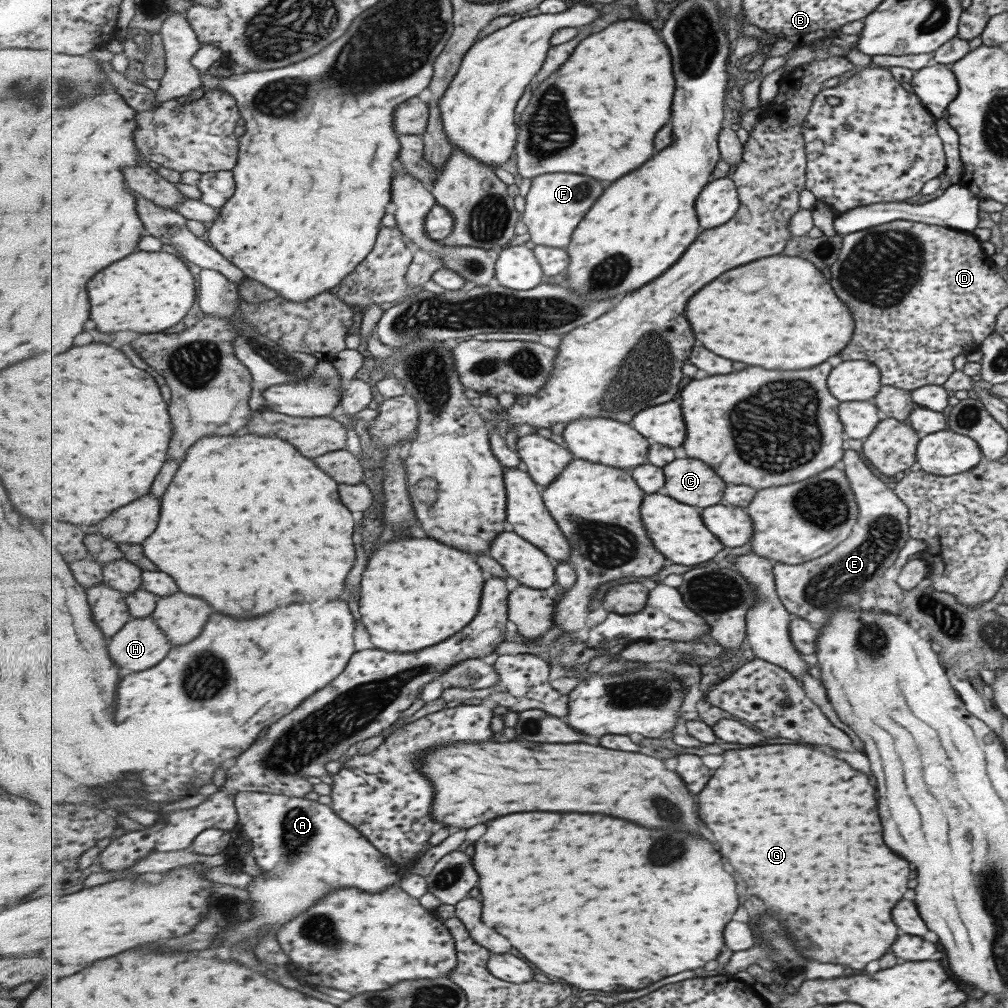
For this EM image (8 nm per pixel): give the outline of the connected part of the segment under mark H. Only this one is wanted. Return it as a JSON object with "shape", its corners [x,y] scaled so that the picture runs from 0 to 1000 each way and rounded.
{"shape":[[[151,612],[132,614],[108,635],[108,647],[123,669],[156,661],[172,643],[170,633]]]}

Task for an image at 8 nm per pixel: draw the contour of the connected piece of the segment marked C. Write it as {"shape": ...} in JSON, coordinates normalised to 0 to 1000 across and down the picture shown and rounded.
{"shape":[[[676,451],[670,458],[657,464],[662,480],[654,488],[668,490],[674,498],[684,498],[686,502],[703,504],[713,500],[722,485],[721,478],[699,458],[691,454]]]}

